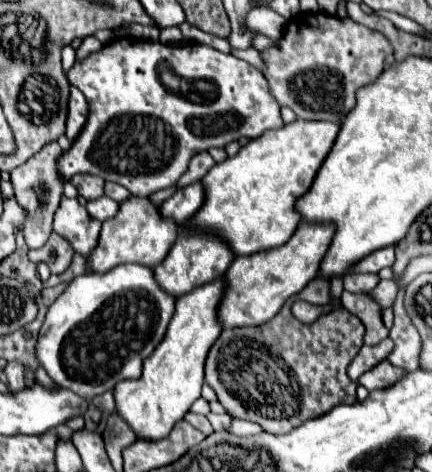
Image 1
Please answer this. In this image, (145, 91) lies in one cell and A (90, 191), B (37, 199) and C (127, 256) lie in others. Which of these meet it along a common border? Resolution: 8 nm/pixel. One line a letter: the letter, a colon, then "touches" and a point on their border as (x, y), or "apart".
A: touches (89, 174)
B: touches (58, 168)
C: touches (139, 195)

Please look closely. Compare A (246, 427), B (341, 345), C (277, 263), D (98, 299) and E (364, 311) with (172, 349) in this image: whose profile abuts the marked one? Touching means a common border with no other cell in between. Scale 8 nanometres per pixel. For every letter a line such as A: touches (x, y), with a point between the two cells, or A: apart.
A: apart
B: touches (207, 354)
C: touches (221, 301)
D: touches (152, 350)
E: apart

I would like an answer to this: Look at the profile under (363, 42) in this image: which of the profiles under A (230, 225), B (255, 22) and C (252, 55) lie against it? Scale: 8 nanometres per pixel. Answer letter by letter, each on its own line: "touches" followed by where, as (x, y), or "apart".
A: touches (318, 120)
B: touches (282, 31)
C: touches (261, 60)

